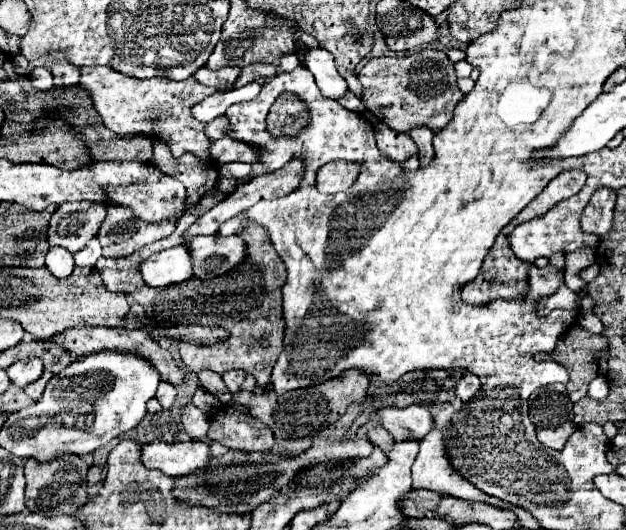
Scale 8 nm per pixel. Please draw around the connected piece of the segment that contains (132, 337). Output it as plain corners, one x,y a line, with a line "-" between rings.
73,326
57,336
51,338
59,346
65,346
69,354
81,356
81,354
91,354
91,352
101,352
101,350
119,350
119,352
141,352
145,354
147,360
153,362
153,366
161,372
161,378
173,386
183,384
185,372
179,370
167,350
163,350
145,330
127,330
127,328
107,328
107,326

